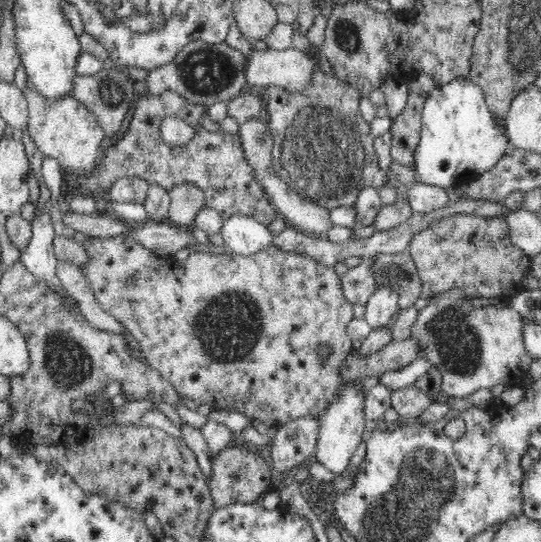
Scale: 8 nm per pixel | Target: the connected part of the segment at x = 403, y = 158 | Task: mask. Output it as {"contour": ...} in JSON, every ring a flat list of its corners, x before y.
{"contour":[[420,80,412,84,405,108,391,125,392,143,389,147,391,156,398,163,412,167,413,151,420,139,423,107,429,89,436,83]]}

